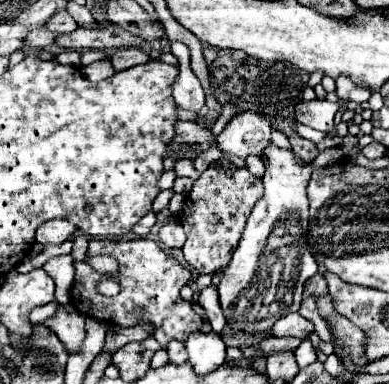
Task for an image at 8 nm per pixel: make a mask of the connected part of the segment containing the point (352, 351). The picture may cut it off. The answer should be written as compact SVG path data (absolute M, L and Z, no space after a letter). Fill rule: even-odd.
M329 294L317 296L317 308L321 318L329 324L329 330L333 335L332 343L335 345L334 354L341 360L349 356L357 368L365 368L367 364L371 364L371 360L367 360L365 356L367 334L363 334L349 318L335 310L335 304ZM342 343L345 347L340 346Z

